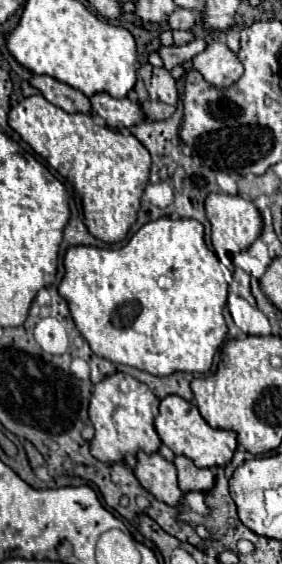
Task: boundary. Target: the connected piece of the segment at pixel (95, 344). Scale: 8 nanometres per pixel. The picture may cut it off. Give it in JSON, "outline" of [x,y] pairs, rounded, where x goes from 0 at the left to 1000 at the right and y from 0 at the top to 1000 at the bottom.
{"outline":[[[589,383],[539,390],[426,440],[255,436],[227,454],[227,475],[234,482],[206,518],[241,535],[270,582],[340,631],[518,656],[539,667],[745,656],[759,628],[809,589],[787,543],[801,539],[826,484],[780,465],[759,445],[738,443],[723,429],[723,401],[702,390],[610,390]]]}

